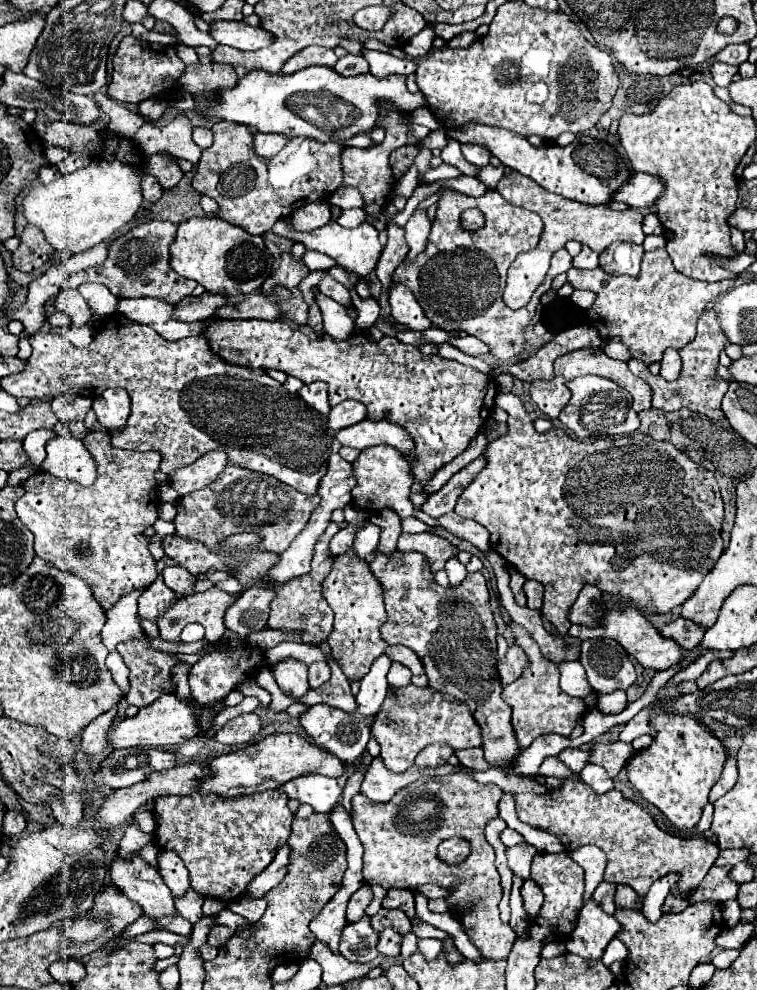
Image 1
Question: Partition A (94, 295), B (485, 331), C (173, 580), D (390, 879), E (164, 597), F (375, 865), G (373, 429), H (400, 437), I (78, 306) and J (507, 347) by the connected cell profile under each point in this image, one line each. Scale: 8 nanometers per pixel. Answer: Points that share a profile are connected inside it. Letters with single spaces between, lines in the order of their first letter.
A
B J
C
D F
E
G H
I

